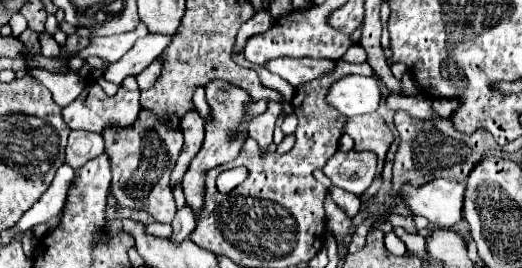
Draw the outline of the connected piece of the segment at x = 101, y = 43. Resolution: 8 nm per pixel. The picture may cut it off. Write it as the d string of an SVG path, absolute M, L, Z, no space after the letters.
M142 22L136 26L136 30L132 32L126 32L126 34L120 34L120 36L108 36L108 38L94 38L92 44L80 52L82 56L100 56L108 62L116 62L124 56L124 52L134 46L134 42L142 36L146 36L148 30L146 26L142 26Z

